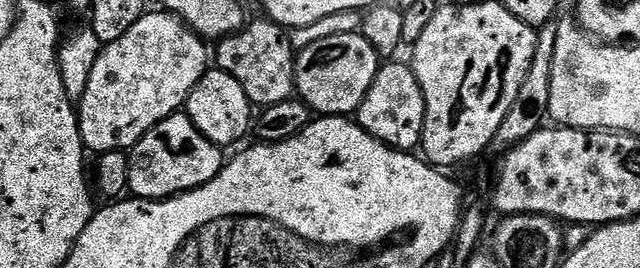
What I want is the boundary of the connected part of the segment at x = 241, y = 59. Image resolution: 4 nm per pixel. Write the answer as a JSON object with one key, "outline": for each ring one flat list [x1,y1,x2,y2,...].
{"outline":[[259,16,256,22,248,21,242,30,236,30,227,37,218,39,216,48,213,50,213,62,220,70,224,70,241,88,245,88,245,96,250,100,252,107,266,108,273,104,292,101,295,94,295,60,297,52,291,46,290,33,284,27,272,22,266,16]]}

